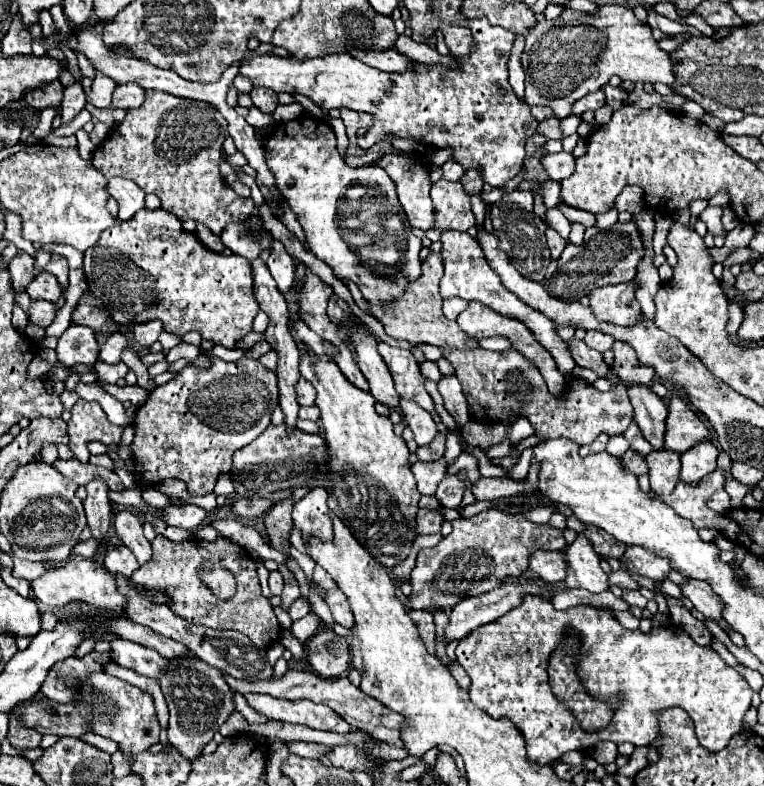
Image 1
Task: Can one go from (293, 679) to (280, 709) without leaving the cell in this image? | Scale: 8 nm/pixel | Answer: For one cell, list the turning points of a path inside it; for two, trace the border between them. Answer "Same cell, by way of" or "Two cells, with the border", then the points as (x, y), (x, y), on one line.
Two cells, with the border (245, 695), (260, 693), (269, 694), (271, 697), (284, 700), (308, 699), (318, 704), (326, 704), (326, 706), (330, 706), (338, 714)

